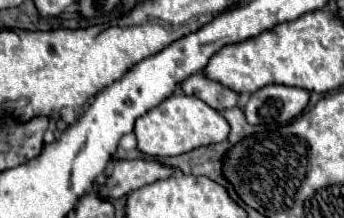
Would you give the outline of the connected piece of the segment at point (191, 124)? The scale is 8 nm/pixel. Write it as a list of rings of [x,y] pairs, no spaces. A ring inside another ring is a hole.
[[[169,96],[159,106],[149,110],[145,116],[137,118],[135,122],[135,136],[137,136],[137,148],[155,158],[171,158],[181,156],[185,152],[191,152],[199,146],[209,146],[227,140],[227,134],[231,132],[231,126],[227,126],[227,120],[207,106],[203,100],[195,96]]]

